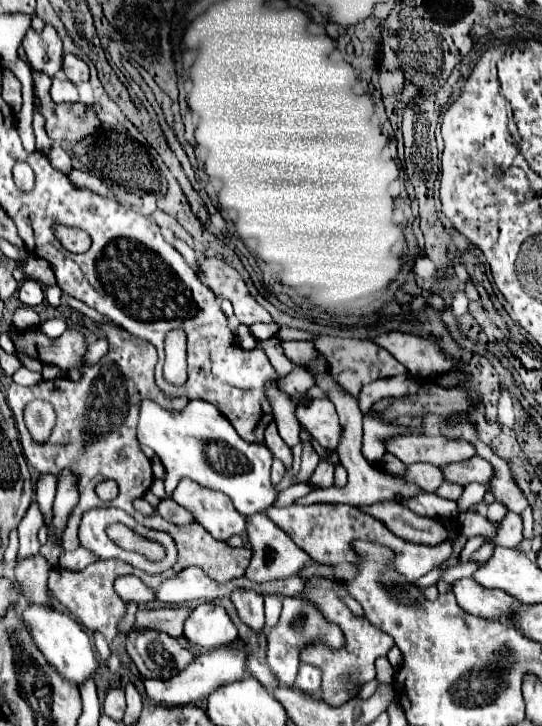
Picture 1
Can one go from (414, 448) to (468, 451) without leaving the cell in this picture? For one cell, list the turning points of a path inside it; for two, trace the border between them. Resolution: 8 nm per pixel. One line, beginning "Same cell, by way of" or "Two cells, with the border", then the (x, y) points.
Same cell, by way of (440, 449)

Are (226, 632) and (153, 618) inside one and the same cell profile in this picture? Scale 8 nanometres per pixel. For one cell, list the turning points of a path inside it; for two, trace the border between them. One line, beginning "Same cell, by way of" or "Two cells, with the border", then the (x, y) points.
Two cells, with the border (184, 636), (185, 621), (186, 618), (189, 618), (190, 614), (193, 613), (194, 605)

